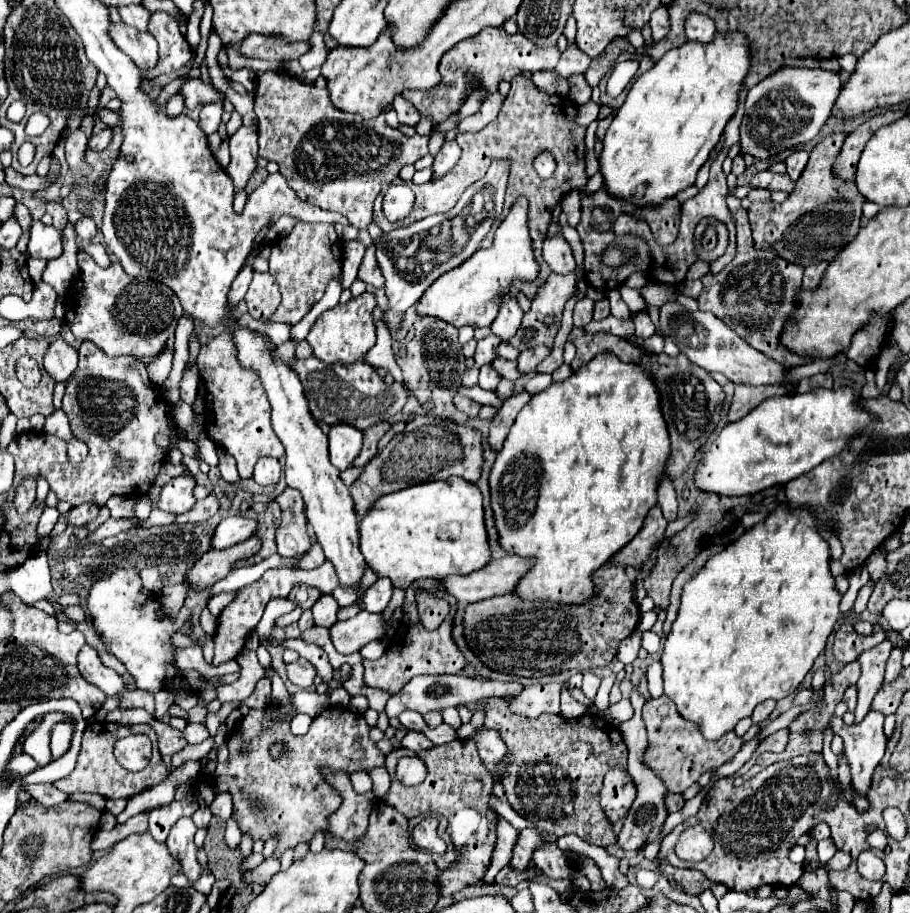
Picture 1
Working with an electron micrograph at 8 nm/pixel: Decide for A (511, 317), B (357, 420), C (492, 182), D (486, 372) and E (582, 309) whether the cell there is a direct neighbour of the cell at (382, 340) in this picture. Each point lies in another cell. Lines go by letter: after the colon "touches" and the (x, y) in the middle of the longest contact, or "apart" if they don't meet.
A: apart
B: touches (368, 363)
C: touches (386, 326)
D: apart
E: apart

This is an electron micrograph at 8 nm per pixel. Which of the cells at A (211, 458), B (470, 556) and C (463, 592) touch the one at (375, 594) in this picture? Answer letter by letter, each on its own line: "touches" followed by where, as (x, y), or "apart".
A: apart
B: touches (389, 578)
C: apart

